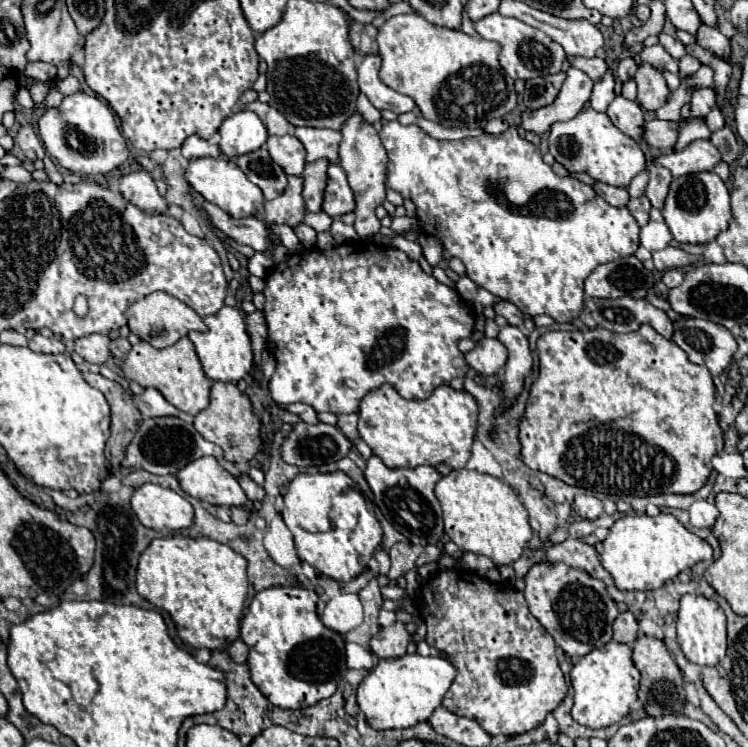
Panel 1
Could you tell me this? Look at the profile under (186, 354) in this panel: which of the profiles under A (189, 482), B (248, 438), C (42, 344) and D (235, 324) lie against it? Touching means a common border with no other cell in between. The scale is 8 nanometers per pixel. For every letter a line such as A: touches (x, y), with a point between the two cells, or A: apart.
A: apart
B: touches (209, 400)
C: apart
D: touches (199, 360)

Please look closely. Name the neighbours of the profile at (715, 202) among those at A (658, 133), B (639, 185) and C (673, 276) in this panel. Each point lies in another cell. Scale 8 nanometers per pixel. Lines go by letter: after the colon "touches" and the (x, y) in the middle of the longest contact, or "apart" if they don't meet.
A: apart
B: apart
C: apart

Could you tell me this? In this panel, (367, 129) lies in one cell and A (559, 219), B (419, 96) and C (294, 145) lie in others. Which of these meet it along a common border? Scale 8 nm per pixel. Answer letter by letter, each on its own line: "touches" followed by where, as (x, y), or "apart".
A: touches (387, 158)
B: apart
C: apart

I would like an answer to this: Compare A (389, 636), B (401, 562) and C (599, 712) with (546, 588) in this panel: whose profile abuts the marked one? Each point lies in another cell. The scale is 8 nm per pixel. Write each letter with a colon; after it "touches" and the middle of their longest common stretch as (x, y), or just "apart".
A: apart
B: apart
C: touches (592, 649)

